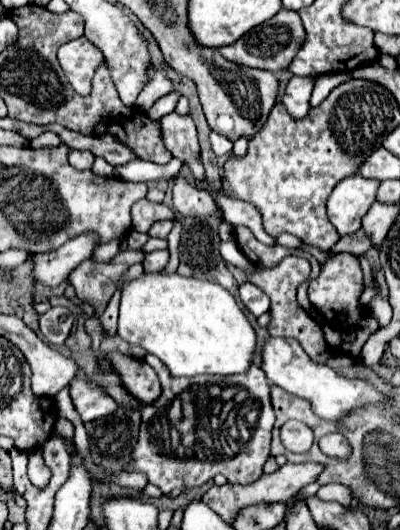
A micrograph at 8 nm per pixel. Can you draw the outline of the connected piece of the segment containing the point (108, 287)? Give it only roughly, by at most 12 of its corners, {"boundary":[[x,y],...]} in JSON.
{"boundary":[[118,252],[110,262],[88,258],[68,280],[78,298],[102,314],[130,264],[144,252]]}

